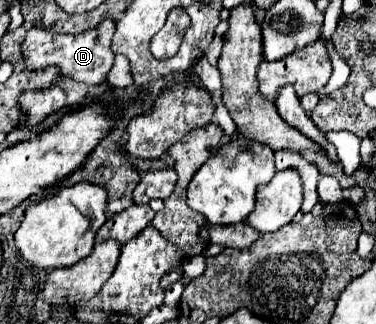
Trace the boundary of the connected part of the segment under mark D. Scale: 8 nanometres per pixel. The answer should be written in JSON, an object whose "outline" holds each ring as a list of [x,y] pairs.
{"outline":[[[107,20],[101,22],[97,28],[87,30],[83,34],[51,34],[47,28],[35,26],[27,32],[21,52],[25,58],[25,66],[29,70],[41,70],[47,66],[57,66],[59,74],[79,80],[83,84],[101,84],[105,82],[111,66],[113,66],[113,52],[111,52],[111,38],[115,34],[115,22]]]}

